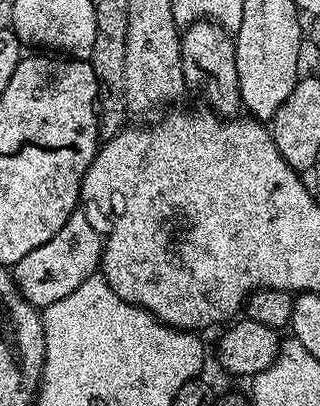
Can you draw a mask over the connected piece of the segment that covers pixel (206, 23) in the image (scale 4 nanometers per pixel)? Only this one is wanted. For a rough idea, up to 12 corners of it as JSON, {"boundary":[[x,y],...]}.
{"boundary":[[211,20],[181,37],[185,83],[222,118],[242,111],[237,45]]}

